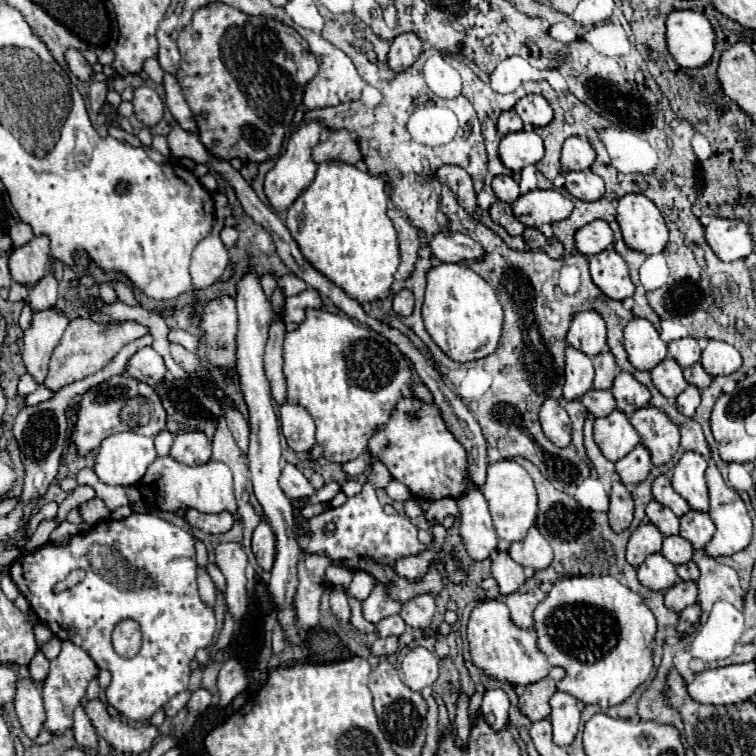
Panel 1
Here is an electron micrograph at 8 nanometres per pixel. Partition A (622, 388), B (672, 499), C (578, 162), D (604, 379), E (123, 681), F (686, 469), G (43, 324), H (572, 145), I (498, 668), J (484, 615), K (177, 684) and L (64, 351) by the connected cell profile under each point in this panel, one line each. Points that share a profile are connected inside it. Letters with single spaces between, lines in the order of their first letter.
A
B
C H
D
E K
F
G
I J
L

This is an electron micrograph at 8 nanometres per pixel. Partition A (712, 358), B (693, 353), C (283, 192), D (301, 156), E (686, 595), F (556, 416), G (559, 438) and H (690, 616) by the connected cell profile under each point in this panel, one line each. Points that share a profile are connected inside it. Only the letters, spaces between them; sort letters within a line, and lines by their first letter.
A
B
C D
E
F G
H

